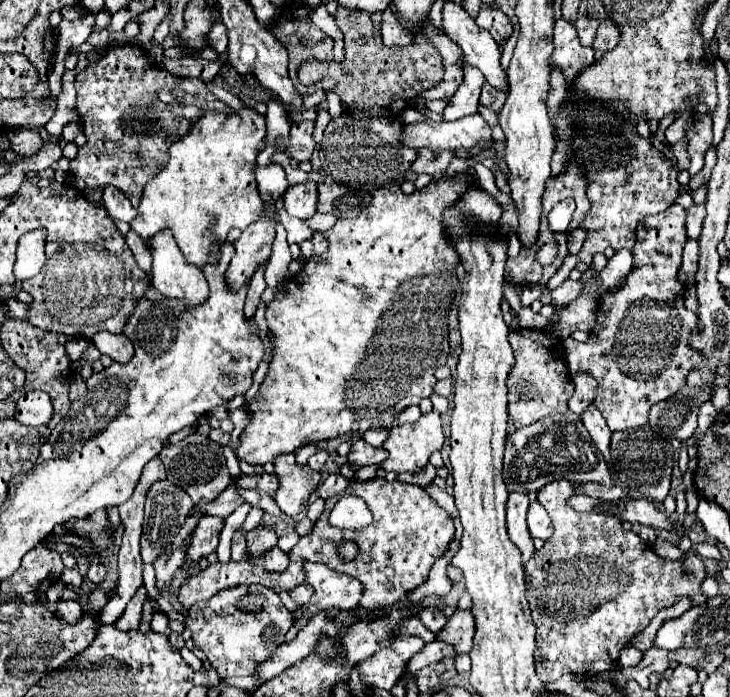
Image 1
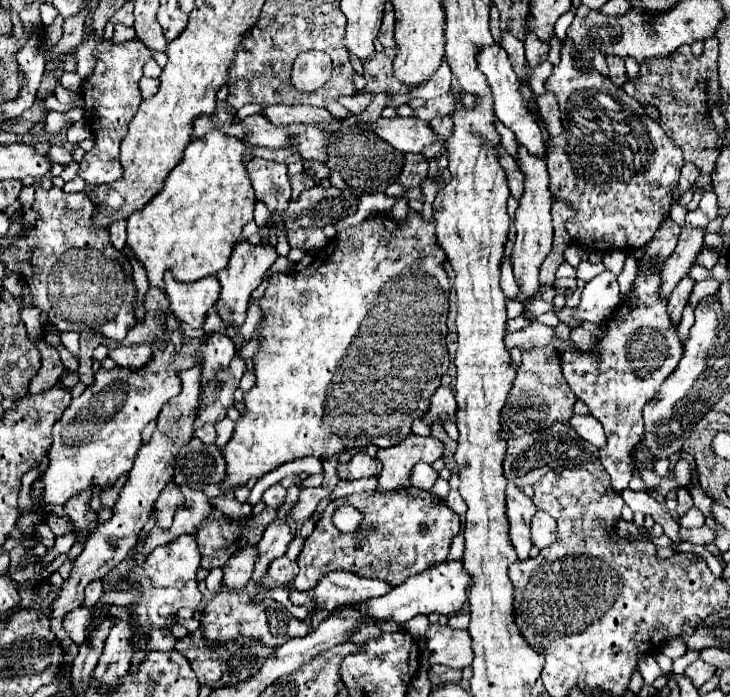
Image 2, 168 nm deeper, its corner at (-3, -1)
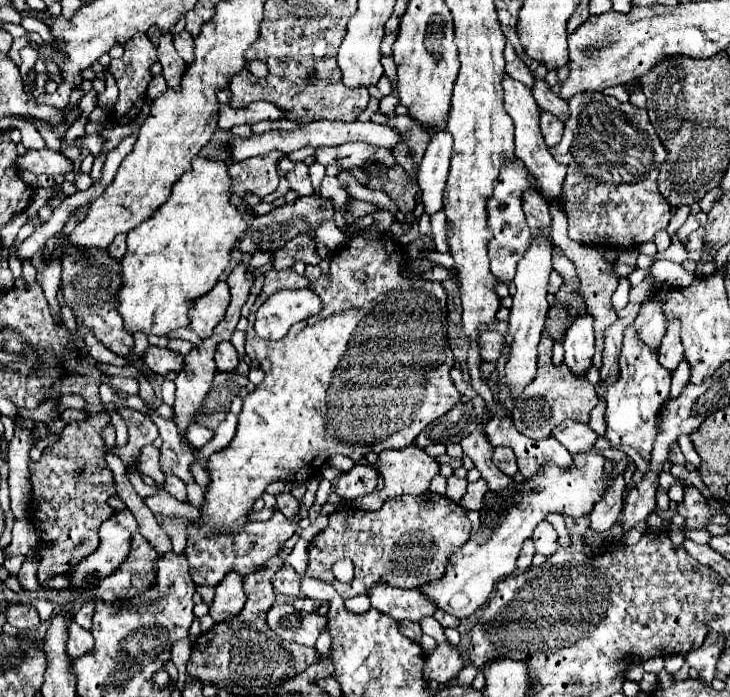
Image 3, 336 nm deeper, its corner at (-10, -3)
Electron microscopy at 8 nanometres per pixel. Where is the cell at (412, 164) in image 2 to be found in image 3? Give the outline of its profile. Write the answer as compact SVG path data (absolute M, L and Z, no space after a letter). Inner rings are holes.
M394 165L388 171L388 177L384 177L384 181L370 181L368 183L370 189L380 189L384 193L388 193L388 197L398 205L400 211L410 211L416 207L416 193L420 191L416 177L410 177L400 165Z

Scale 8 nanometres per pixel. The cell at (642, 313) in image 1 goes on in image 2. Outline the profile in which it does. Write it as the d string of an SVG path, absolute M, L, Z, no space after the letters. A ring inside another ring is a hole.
M665 217L665 223L659 227L655 239L647 243L645 257L641 265L651 257L659 261L657 269L643 271L637 275L633 291L621 307L605 323L605 335L589 353L571 353L561 355L563 375L579 401L583 401L593 417L603 425L607 445L601 449L601 467L611 477L611 489L623 491L629 487L633 477L633 451L643 441L643 405L653 399L661 383L675 371L681 361L683 349L677 337L677 329L671 325L667 313L667 301L659 297L661 287L661 265L673 253L681 227L673 223L671 217Z

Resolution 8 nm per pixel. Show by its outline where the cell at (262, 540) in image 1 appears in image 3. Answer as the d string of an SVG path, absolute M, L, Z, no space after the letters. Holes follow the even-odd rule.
M236 571L226 573L226 577L218 583L216 587L216 597L210 607L210 615L216 623L226 621L228 617L236 615L244 603L246 603L246 593L244 593L244 577Z

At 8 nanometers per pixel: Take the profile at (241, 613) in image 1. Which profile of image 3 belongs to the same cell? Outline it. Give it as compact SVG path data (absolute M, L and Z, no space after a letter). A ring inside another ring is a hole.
M272 605L268 609L268 627L284 641L312 647L324 625L326 617L298 611L292 605Z

